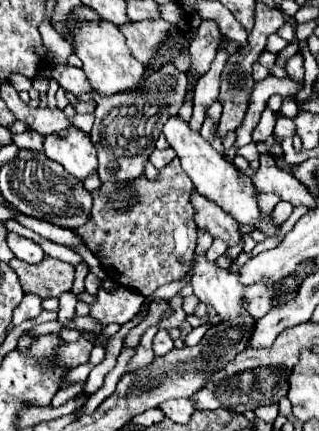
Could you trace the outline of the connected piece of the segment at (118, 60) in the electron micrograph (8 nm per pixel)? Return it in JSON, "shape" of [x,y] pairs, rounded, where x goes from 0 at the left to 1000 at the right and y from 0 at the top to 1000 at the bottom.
{"shape":[[[254,46],[254,60],[235,74],[229,97],[235,97],[235,125],[254,135],[260,162],[273,172],[285,200],[317,223],[354,223],[354,218],[373,218],[386,209],[411,209],[411,204],[436,200],[436,190],[455,172],[455,153],[423,139],[411,116],[398,111],[392,84],[379,79],[379,70],[367,60],[348,60],[329,46],[304,51],[304,56]]]}

